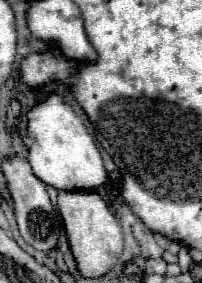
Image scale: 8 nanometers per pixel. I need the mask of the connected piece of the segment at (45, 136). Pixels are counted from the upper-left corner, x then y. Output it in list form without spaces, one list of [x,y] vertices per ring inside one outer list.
[[[46,93],[26,113],[26,119],[28,127],[22,141],[28,147],[28,163],[40,181],[56,187],[58,191],[72,191],[72,187],[96,187],[96,191],[104,191],[104,195],[108,193],[108,173],[102,165],[102,155],[94,145],[84,119],[74,113],[72,105],[66,103],[62,95]]]

